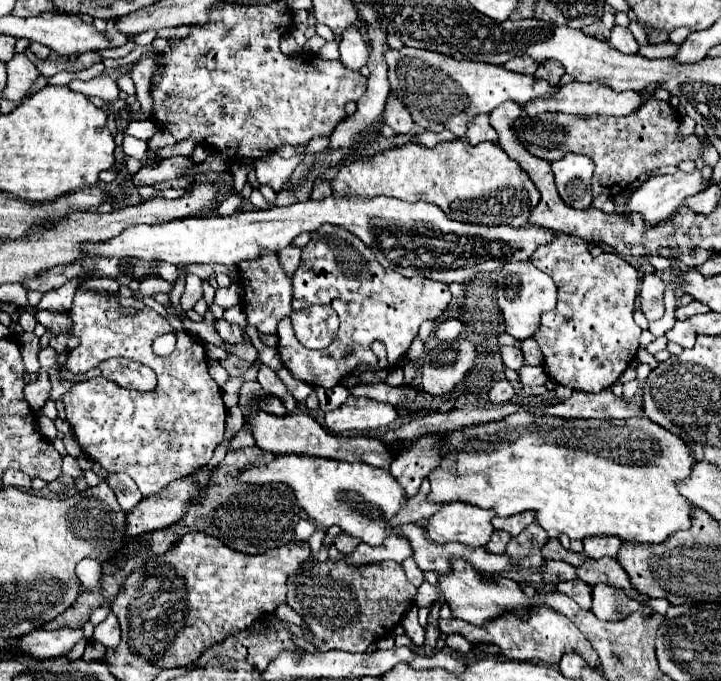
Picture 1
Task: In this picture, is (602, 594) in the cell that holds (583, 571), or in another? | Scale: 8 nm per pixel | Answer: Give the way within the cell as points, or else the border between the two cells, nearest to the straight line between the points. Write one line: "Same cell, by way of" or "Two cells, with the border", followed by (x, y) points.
Two cells, with the border (592, 586), (597, 583), (606, 583), (607, 585), (618, 587), (626, 591), (626, 594), (631, 599), (638, 601), (640, 606)

